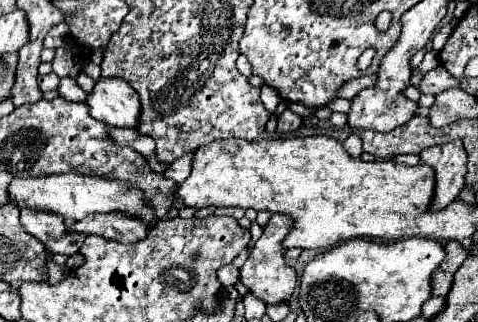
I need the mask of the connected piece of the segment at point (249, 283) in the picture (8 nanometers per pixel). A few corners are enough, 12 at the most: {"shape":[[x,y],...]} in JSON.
{"shape":[[272,214],[240,270],[242,284],[266,304],[288,302],[298,284],[282,240],[294,228]]}

